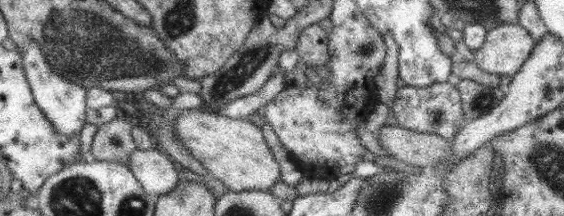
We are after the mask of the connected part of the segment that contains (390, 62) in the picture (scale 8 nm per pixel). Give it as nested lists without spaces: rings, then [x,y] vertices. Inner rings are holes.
[[[387,30],[383,32],[382,37],[386,45],[386,56],[380,75],[375,77],[375,86],[378,90],[379,103],[389,107],[388,120],[391,121],[394,118],[391,108],[398,89],[399,45]]]

